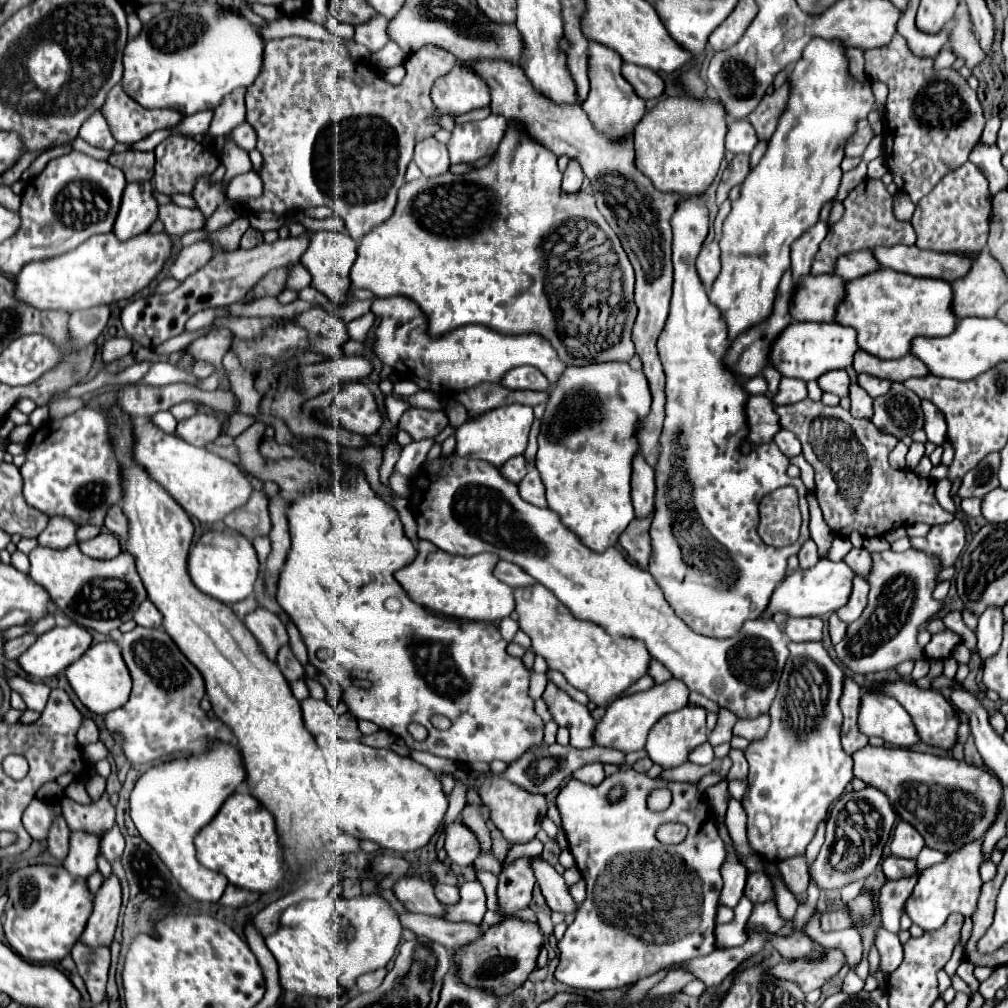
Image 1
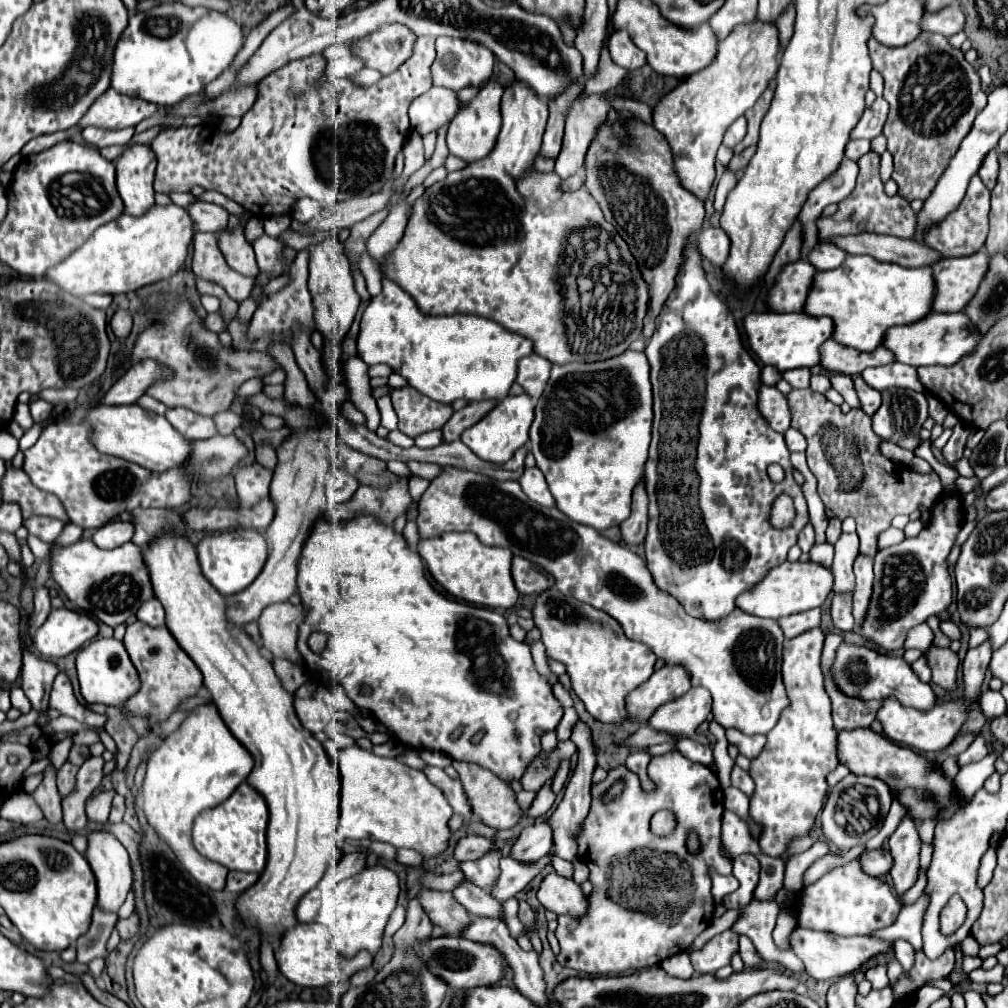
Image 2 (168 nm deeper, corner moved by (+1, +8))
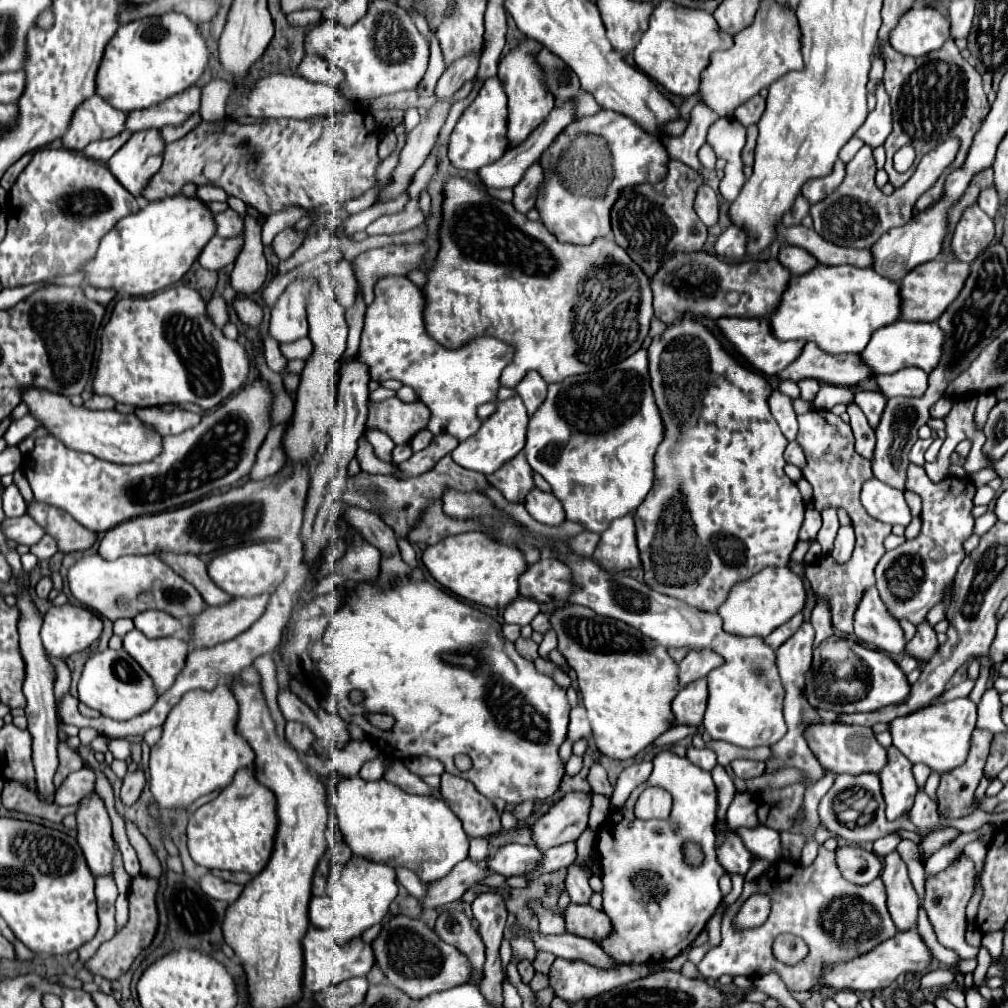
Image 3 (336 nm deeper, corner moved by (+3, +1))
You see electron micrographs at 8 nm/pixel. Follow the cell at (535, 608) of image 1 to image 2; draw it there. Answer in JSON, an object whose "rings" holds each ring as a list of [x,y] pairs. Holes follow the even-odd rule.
{"rings":[[[555,587],[537,595],[531,613],[533,613],[535,627],[541,631],[541,641],[547,647],[547,655],[555,661],[565,663],[567,673],[571,677],[573,691],[585,703],[585,709],[603,723],[623,723],[625,721],[625,695],[651,677],[653,665],[657,661],[653,651],[639,641],[627,639],[619,623],[611,619],[609,615],[605,615],[605,611],[599,611],[587,603],[581,603],[575,597],[567,597]]]}

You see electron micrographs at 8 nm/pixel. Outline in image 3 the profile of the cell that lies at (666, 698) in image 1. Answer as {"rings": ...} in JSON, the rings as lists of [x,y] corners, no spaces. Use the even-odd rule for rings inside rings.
{"rings":[[[693,650],[679,662],[679,686],[707,676],[713,668],[721,666],[723,658],[713,654],[713,650]]]}

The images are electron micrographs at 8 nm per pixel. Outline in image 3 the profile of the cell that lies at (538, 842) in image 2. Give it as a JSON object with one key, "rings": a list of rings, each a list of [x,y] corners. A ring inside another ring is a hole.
{"rings":[[[569,792],[565,794],[553,810],[531,828],[535,846],[547,850],[571,840],[577,840],[579,834],[587,828],[591,810],[591,792]]]}

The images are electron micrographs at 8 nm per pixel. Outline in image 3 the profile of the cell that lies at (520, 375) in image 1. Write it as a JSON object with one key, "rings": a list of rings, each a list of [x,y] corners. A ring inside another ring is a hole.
{"rings":[[[533,372],[533,374],[527,374],[519,384],[517,384],[517,394],[523,398],[523,404],[527,408],[527,414],[533,416],[535,410],[543,404],[545,396],[547,396],[547,384],[545,380]]]}

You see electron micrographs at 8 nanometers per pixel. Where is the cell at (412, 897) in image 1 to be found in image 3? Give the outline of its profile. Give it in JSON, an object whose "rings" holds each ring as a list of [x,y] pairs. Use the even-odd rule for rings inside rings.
{"rings":[[[443,912],[435,924],[435,932],[449,944],[453,944],[455,948],[459,948],[469,964],[471,964],[471,980],[469,984],[479,984],[483,978],[483,962],[485,962],[485,948],[481,946],[481,938],[477,934],[477,930],[473,930],[471,920],[459,912],[459,930],[449,930],[447,926],[449,922],[449,914]]]}

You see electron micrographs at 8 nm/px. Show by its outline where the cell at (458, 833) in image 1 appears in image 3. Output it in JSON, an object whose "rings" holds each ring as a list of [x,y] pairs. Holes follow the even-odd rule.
{"rings":[[[507,844],[493,854],[489,860],[489,868],[503,876],[527,876],[535,870],[541,860],[541,852],[535,846],[523,844]]]}

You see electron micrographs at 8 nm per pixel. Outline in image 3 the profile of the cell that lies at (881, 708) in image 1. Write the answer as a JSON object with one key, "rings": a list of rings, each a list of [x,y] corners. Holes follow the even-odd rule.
{"rings":[[[957,698],[947,704],[929,706],[909,716],[895,718],[889,724],[889,732],[893,736],[893,746],[897,746],[899,752],[907,756],[913,764],[921,762],[929,766],[933,772],[945,774],[959,768],[965,762],[975,722],[977,722],[977,706],[969,698]]]}

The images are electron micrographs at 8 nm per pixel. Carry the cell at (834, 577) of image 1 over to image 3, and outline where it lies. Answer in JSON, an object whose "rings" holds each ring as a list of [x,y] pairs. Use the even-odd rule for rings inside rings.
{"rings":[[[765,568],[751,578],[737,582],[727,600],[719,606],[719,616],[723,618],[723,630],[735,636],[759,636],[765,638],[777,626],[785,624],[793,614],[801,612],[805,604],[803,580],[791,572],[791,568]]]}

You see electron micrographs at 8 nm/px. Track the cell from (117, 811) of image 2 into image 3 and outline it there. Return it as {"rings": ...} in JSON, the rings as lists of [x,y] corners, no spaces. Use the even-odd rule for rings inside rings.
{"rings":[[[135,770],[135,772],[129,772],[125,778],[123,778],[123,788],[121,788],[121,800],[125,804],[133,804],[137,802],[137,798],[141,796],[145,788],[145,774],[143,770]]]}

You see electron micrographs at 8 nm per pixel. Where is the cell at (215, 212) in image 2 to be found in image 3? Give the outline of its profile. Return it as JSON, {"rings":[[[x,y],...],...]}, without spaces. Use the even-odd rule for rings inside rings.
{"rings":[[[231,208],[221,214],[215,214],[215,222],[217,222],[217,236],[221,238],[233,238],[243,232],[243,218]]]}

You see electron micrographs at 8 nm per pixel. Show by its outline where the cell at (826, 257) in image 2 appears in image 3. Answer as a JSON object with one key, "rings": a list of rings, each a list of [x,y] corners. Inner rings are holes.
{"rings":[[[785,246],[779,250],[777,260],[795,276],[795,274],[805,274],[811,270],[811,266],[817,264],[817,260],[809,254],[805,254],[801,248],[795,246]]]}

